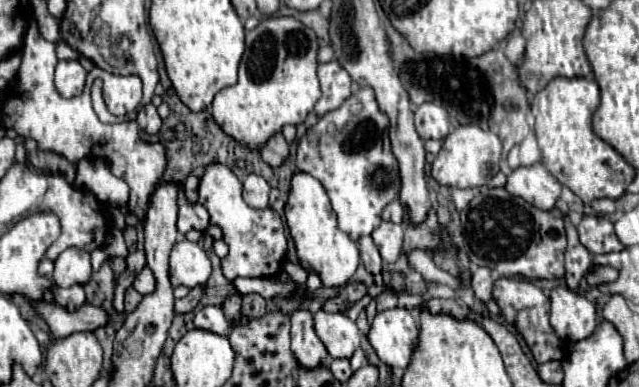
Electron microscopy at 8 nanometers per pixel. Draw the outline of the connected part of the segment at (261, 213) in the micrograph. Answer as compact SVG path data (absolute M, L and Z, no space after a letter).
M209 164L199 184L199 204L207 208L211 224L223 230L223 240L229 246L229 254L221 260L223 276L235 280L239 276L249 278L273 278L281 274L287 256L287 236L281 216L269 206L265 210L253 210L241 196L239 178L223 164Z

